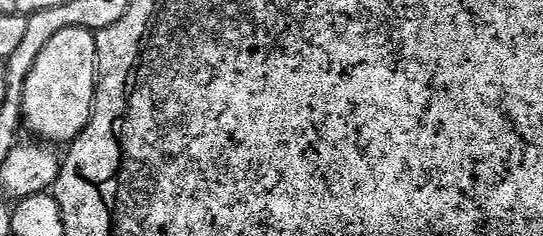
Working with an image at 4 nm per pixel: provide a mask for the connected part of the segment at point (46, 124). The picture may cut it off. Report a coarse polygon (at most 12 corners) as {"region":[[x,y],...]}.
{"region":[[59,30],[39,54],[21,115],[68,145],[97,94],[97,37]]}

